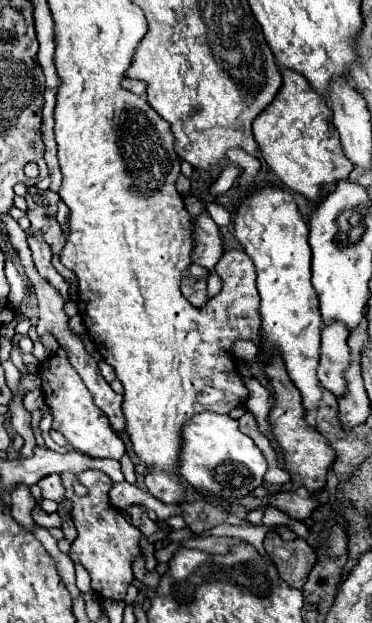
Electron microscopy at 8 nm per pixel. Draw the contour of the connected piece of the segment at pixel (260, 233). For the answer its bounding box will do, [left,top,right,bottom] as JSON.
[234,187,322,413]

